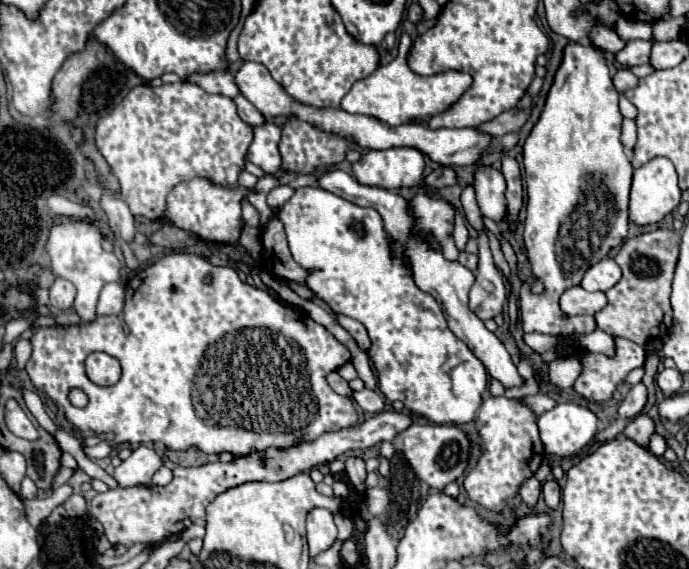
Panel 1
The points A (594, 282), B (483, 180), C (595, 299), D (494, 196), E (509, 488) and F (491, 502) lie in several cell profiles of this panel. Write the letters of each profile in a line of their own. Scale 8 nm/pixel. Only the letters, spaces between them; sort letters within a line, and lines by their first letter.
A
B D
C
E F

